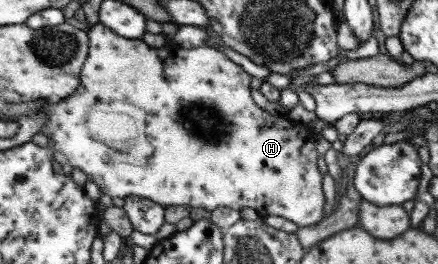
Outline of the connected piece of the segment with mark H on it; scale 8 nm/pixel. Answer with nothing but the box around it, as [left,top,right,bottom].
[38,22,324,227]

